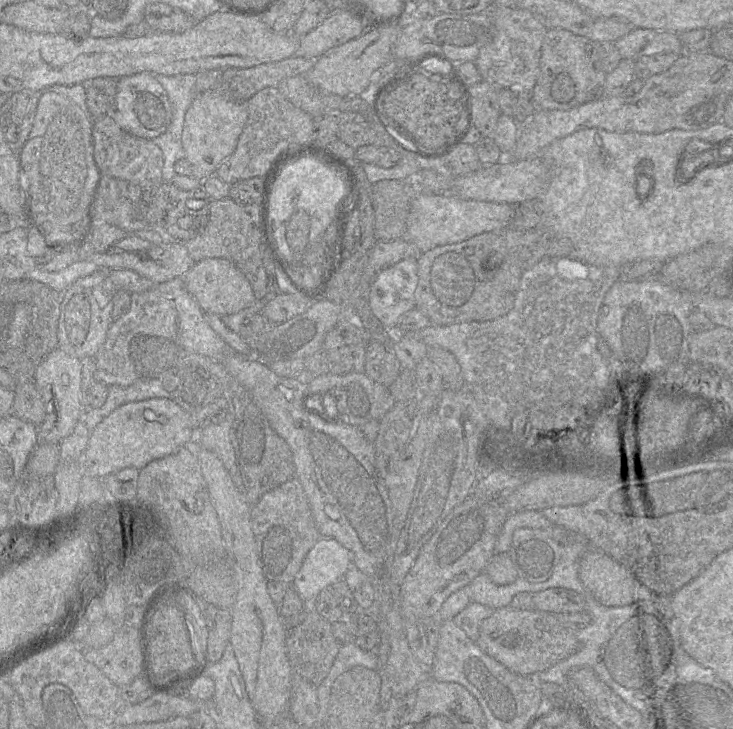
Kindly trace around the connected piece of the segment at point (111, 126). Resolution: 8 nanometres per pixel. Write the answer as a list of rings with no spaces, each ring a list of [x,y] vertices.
[[[108,114],[94,119],[92,137],[95,163],[104,175],[129,181],[141,188],[155,188],[163,182],[163,153],[152,140],[124,131]]]

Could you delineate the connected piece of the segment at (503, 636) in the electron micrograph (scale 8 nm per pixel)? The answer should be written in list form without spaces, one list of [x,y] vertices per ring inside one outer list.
[[[510,606],[496,609],[479,626],[477,646],[510,671],[529,676],[547,670],[579,651],[578,632],[563,627],[554,613],[539,610],[518,610]]]

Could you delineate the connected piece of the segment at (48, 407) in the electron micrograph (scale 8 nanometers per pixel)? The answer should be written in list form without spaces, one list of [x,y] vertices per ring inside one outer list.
[[[59,347],[50,352],[37,366],[34,384],[45,405],[45,417],[37,427],[38,442],[58,444],[68,436],[82,417],[80,404],[82,364]]]

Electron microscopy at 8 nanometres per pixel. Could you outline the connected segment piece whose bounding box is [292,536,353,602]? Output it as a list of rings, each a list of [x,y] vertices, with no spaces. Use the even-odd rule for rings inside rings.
[[[321,536],[307,553],[292,585],[303,602],[312,601],[325,587],[343,580],[352,561],[353,555],[347,548],[331,537]]]

